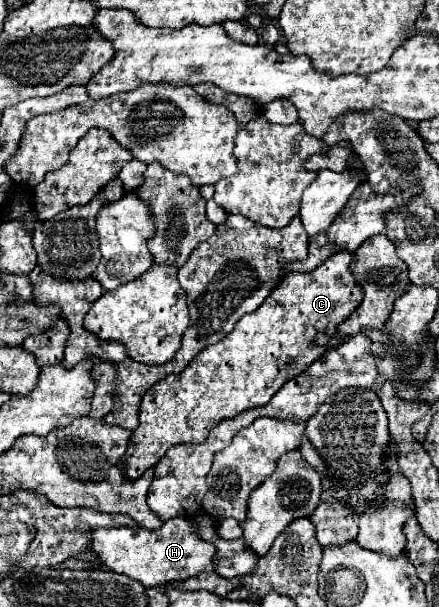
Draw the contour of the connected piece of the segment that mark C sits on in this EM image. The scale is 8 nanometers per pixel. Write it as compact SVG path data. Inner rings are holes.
M337 252L329 260L325 260L319 268L307 274L291 272L287 274L281 284L265 298L265 302L251 314L245 314L243 320L235 324L235 330L229 332L223 340L213 346L203 348L181 374L171 374L163 378L159 384L151 386L151 392L143 396L143 412L139 412L139 428L133 430L129 448L123 454L123 476L133 480L143 476L145 470L153 468L175 444L201 444L207 440L209 430L215 428L219 422L235 418L237 414L267 404L273 394L299 372L303 372L313 360L327 352L327 348L317 346L313 338L319 332L327 332L329 336L337 334L337 326L351 316L355 306L359 306L363 292L355 282L349 262L355 260L351 252Z

